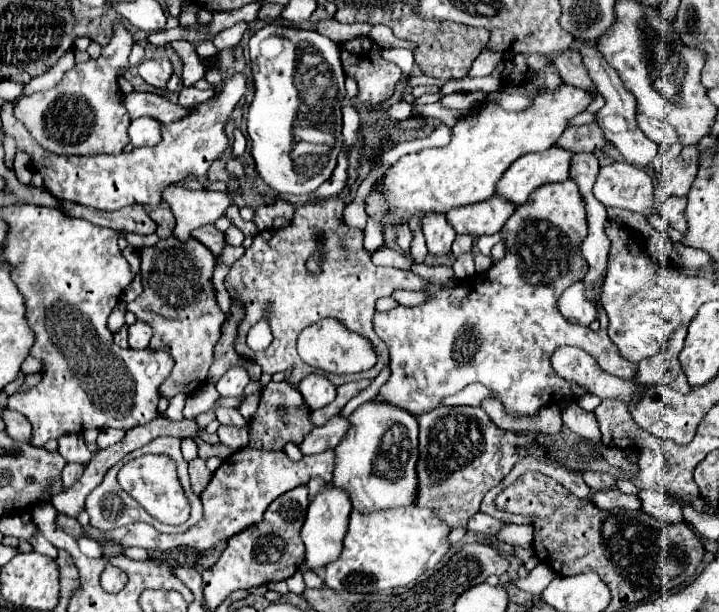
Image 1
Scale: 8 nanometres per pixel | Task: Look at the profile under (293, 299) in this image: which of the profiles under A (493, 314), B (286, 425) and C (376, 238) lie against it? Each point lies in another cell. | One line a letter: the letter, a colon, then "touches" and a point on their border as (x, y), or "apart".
A: touches (380, 337)
B: touches (290, 385)
C: touches (363, 242)

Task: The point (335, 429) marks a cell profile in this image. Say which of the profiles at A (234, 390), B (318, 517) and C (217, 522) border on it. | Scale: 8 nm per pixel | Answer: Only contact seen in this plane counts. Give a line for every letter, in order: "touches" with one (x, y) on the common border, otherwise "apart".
A: apart
B: apart
C: touches (319, 453)

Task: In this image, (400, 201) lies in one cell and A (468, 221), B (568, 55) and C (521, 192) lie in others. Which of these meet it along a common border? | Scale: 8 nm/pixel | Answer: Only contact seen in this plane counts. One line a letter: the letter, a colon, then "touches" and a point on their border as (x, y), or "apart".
A: touches (469, 204)
B: touches (579, 88)
C: touches (516, 161)

